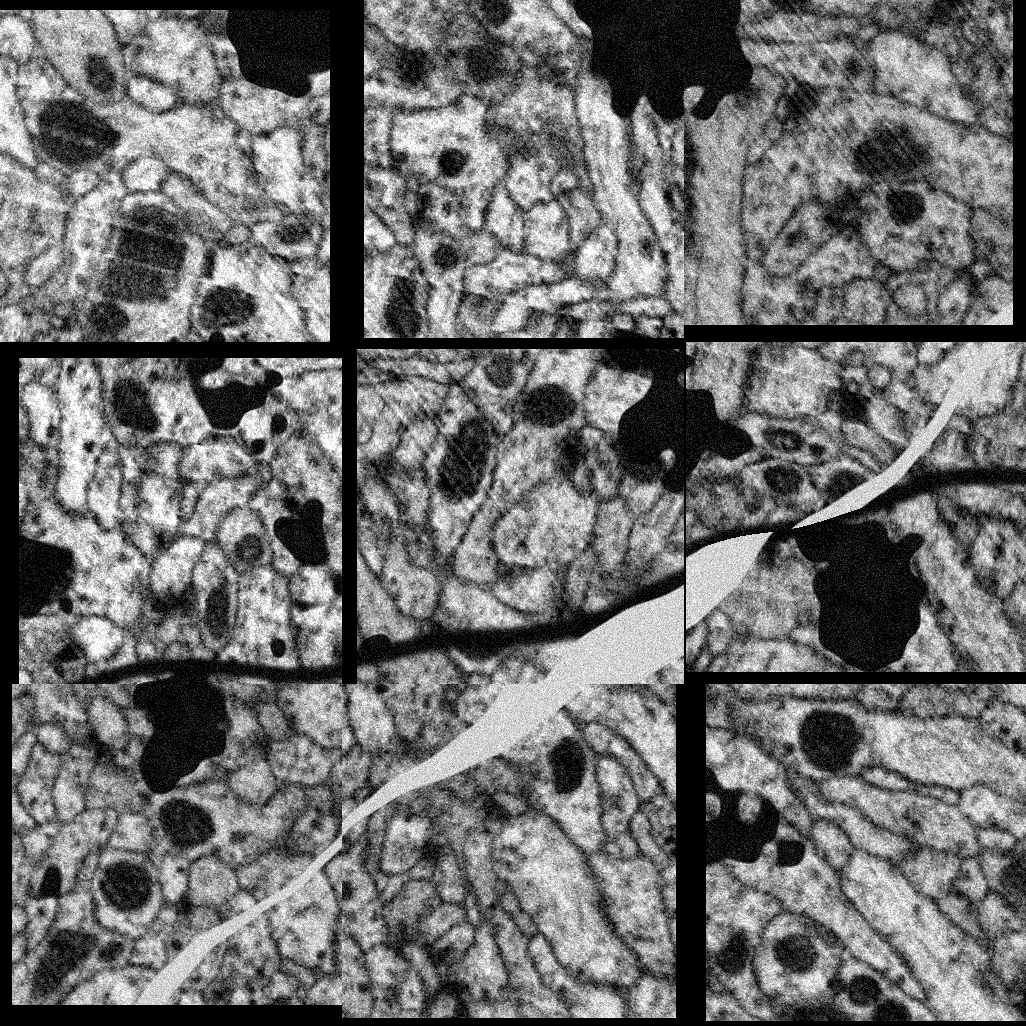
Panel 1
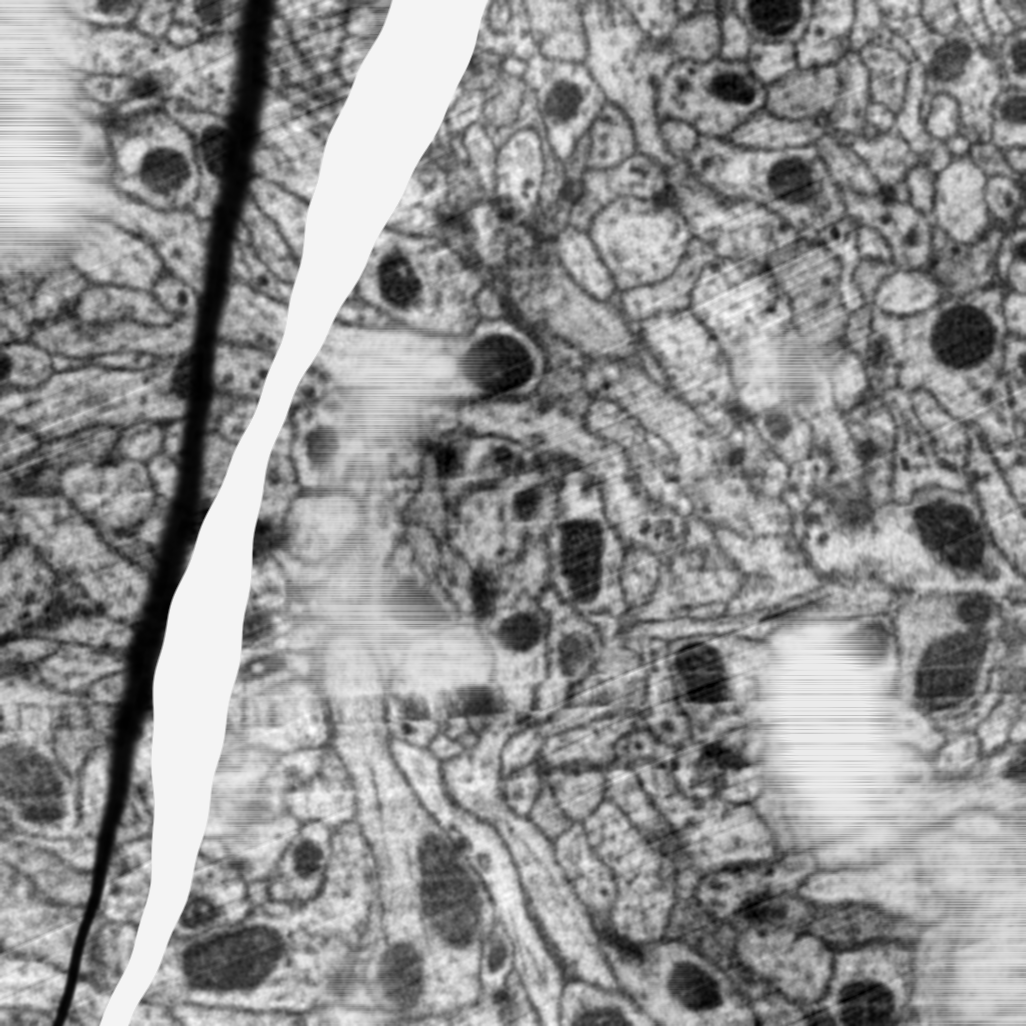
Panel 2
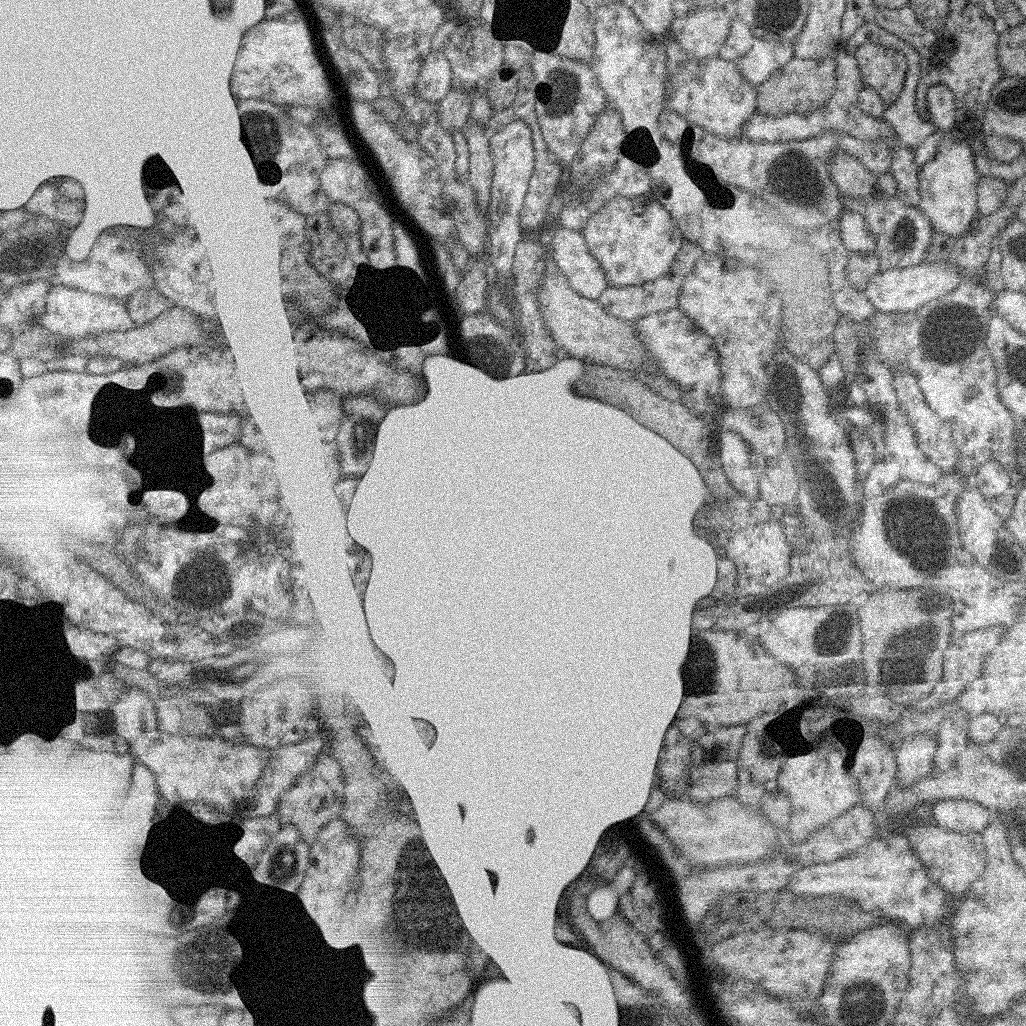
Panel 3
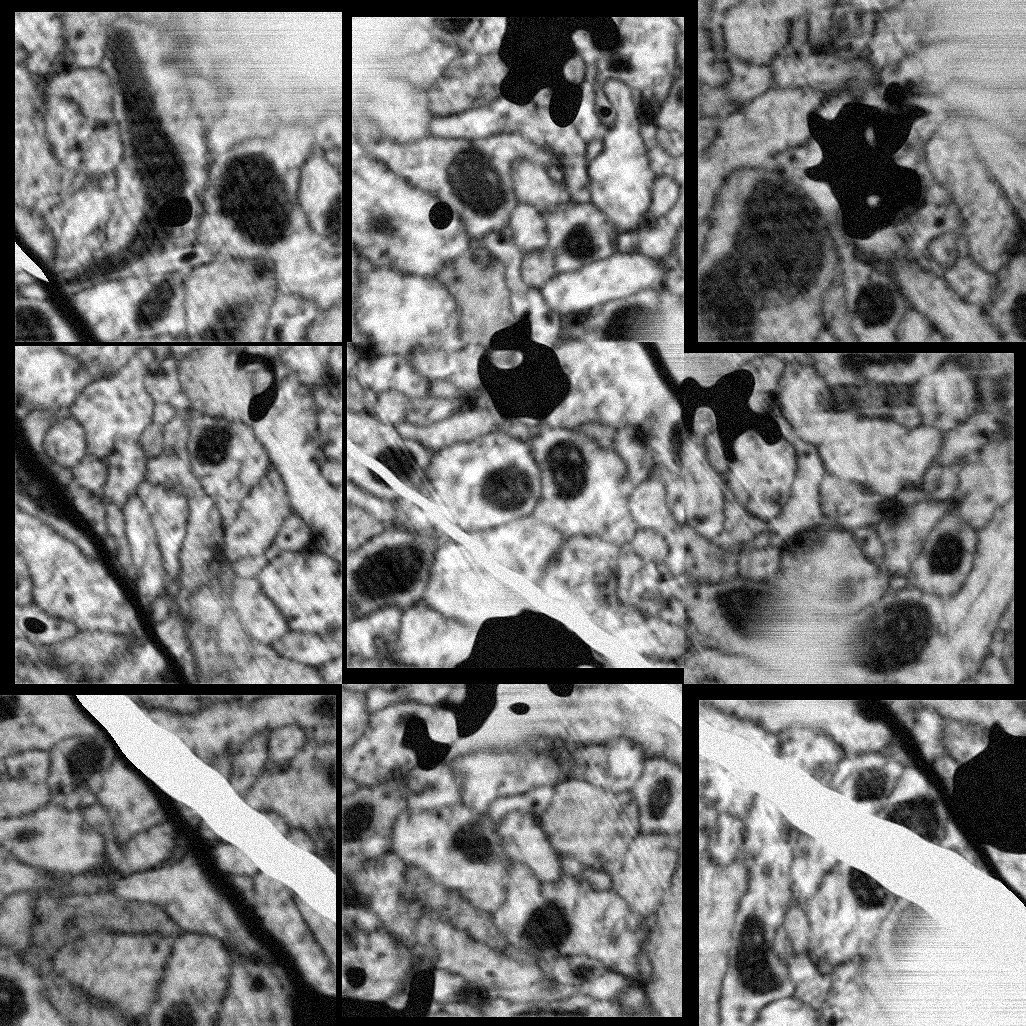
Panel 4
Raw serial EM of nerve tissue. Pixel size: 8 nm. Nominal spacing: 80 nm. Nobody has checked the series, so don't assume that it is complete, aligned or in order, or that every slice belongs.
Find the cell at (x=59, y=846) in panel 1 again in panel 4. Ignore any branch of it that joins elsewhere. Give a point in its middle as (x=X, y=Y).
(x=497, y=34)

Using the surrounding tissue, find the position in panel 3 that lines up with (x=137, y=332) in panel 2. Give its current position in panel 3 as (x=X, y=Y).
(x=107, y=335)

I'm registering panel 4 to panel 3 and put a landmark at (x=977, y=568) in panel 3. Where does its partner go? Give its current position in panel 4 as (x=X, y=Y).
(x=314, y=225)

